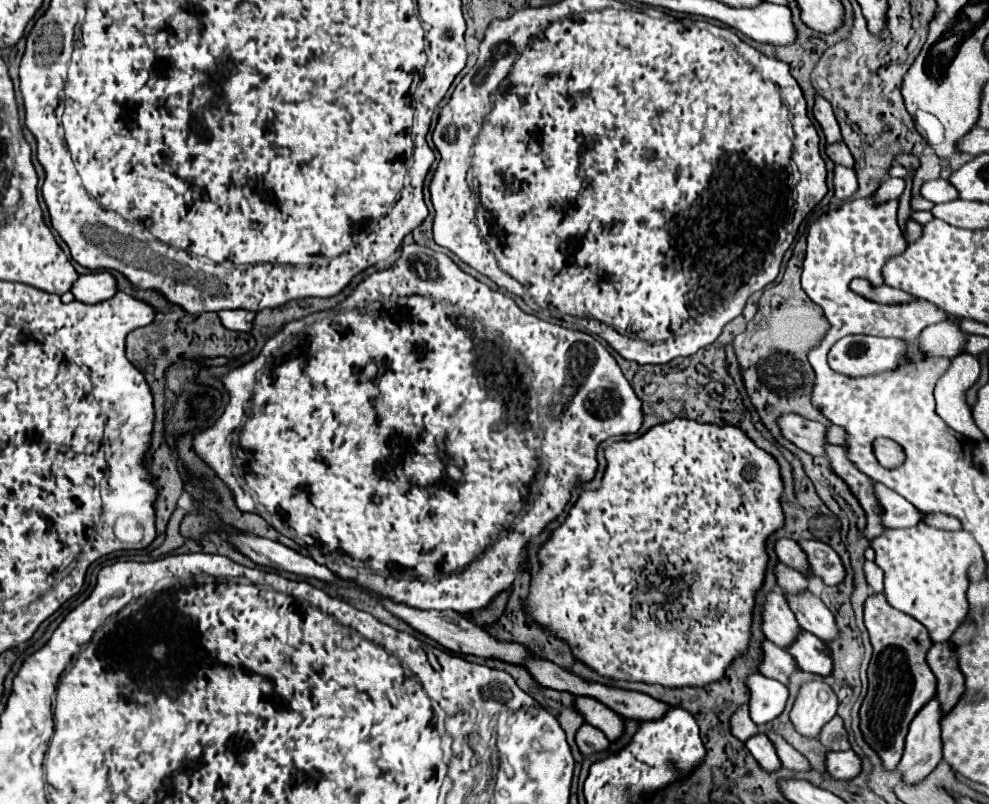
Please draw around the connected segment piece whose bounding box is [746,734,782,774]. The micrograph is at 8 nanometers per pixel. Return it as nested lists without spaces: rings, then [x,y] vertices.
[[[756,734],[756,736],[752,736],[752,738],[746,742],[746,748],[750,750],[750,754],[754,756],[754,760],[758,762],[758,766],[760,766],[764,772],[772,774],[772,772],[776,772],[776,770],[782,768],[780,758],[778,758],[778,754],[776,754],[776,748],[774,748],[774,744],[768,740],[766,734]]]

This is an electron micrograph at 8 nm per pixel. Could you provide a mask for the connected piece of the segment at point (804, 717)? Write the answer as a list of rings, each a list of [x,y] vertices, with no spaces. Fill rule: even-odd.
[[[822,680],[806,682],[792,706],[790,720],[798,734],[806,738],[818,738],[822,726],[836,714],[836,694]]]

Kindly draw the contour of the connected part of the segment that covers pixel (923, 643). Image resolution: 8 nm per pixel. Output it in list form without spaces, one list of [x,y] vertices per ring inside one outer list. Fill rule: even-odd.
[[[882,594],[868,596],[864,604],[864,624],[874,648],[868,666],[868,694],[860,708],[860,730],[864,740],[882,758],[884,768],[892,770],[902,756],[902,744],[914,714],[936,694],[936,678],[926,662],[932,640],[918,620],[890,608]]]

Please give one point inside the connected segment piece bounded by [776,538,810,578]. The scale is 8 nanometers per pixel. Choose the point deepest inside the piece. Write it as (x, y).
(788, 551)

